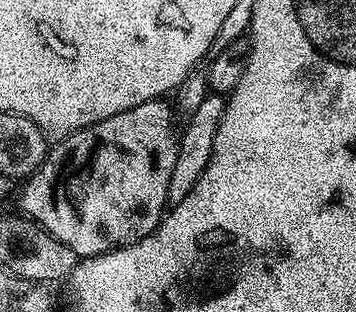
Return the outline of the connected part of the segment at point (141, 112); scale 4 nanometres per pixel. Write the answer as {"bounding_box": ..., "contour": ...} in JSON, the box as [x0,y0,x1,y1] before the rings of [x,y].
{"bounding_box":[18,99,180,259],"contour":[[[160,99],[150,101],[149,103],[141,103],[141,107],[133,107],[129,111],[121,111],[121,115],[113,115],[101,123],[90,125],[87,129],[82,129],[73,135],[56,140],[48,148],[47,158],[40,163],[39,168],[22,182],[23,190],[19,193],[18,212],[22,216],[29,217],[37,222],[46,233],[53,235],[53,239],[57,239],[65,247],[73,250],[76,258],[79,259],[96,257],[102,253],[109,253],[114,249],[120,249],[145,239],[145,235],[149,235],[159,226],[169,205],[167,199],[169,195],[169,179],[173,179],[173,163],[177,163],[177,151],[179,150],[180,130],[177,128],[177,125],[175,129],[175,121],[177,122],[176,110],[166,100]]]}

